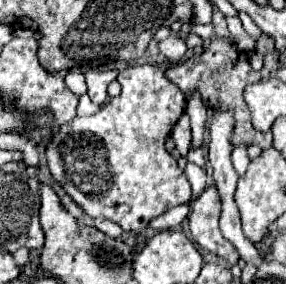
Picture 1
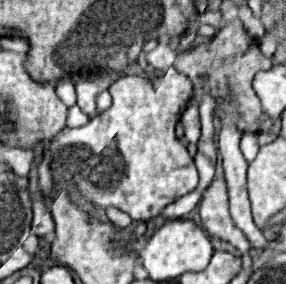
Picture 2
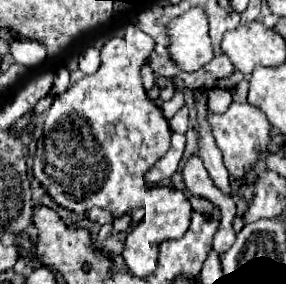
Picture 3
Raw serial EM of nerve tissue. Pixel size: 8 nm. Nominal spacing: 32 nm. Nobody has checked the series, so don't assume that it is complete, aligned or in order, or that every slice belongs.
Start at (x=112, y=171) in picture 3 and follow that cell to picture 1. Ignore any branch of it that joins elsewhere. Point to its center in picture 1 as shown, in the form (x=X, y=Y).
(x=115, y=165)

